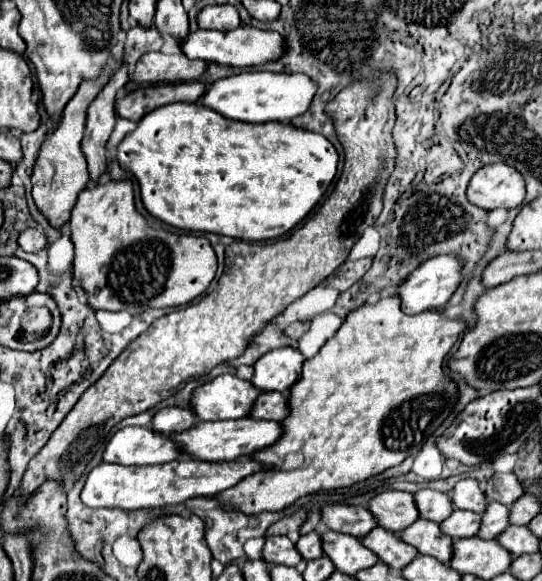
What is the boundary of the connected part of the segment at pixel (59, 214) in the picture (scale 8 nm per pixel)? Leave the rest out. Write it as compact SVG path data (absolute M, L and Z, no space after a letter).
M103 73L99 79L83 81L83 85L75 93L75 97L67 103L59 127L41 145L41 151L39 151L35 169L33 169L33 177L31 177L33 199L35 199L37 207L41 209L41 213L51 221L53 227L63 227L69 221L69 215L77 201L77 195L85 189L85 185L89 181L87 163L81 153L81 139L83 139L83 129L85 129L87 107L97 97L97 93L107 83L107 79L109 79L109 73Z

